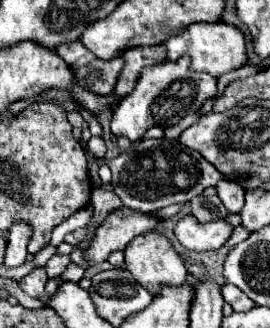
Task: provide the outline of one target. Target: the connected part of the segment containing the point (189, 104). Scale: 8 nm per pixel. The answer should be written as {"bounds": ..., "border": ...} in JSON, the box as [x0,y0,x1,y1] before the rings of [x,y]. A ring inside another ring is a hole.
{"bounds":[111,56,217,142],"border":[[[183,56],[177,62],[161,62],[153,68],[145,68],[141,72],[133,92],[125,96],[115,108],[113,108],[113,120],[111,120],[111,132],[115,136],[125,136],[131,142],[137,142],[145,136],[145,132],[153,126],[169,128],[175,126],[181,118],[185,118],[191,112],[197,112],[205,100],[213,98],[217,94],[217,78],[201,72],[193,72],[189,68],[189,56]]]}

